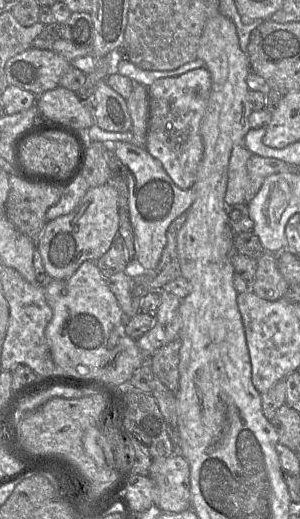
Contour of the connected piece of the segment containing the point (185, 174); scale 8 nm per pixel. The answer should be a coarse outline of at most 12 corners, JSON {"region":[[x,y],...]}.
{"region":[[206,68],[148,87],[146,149],[180,189],[204,153]]}

